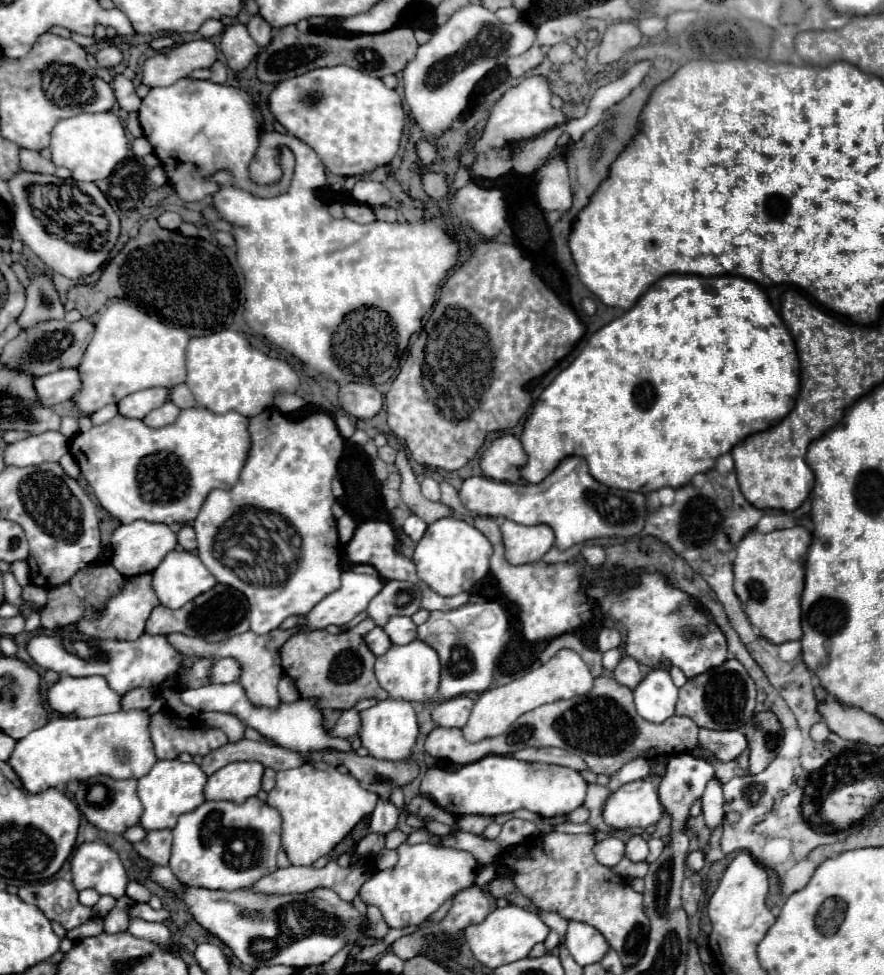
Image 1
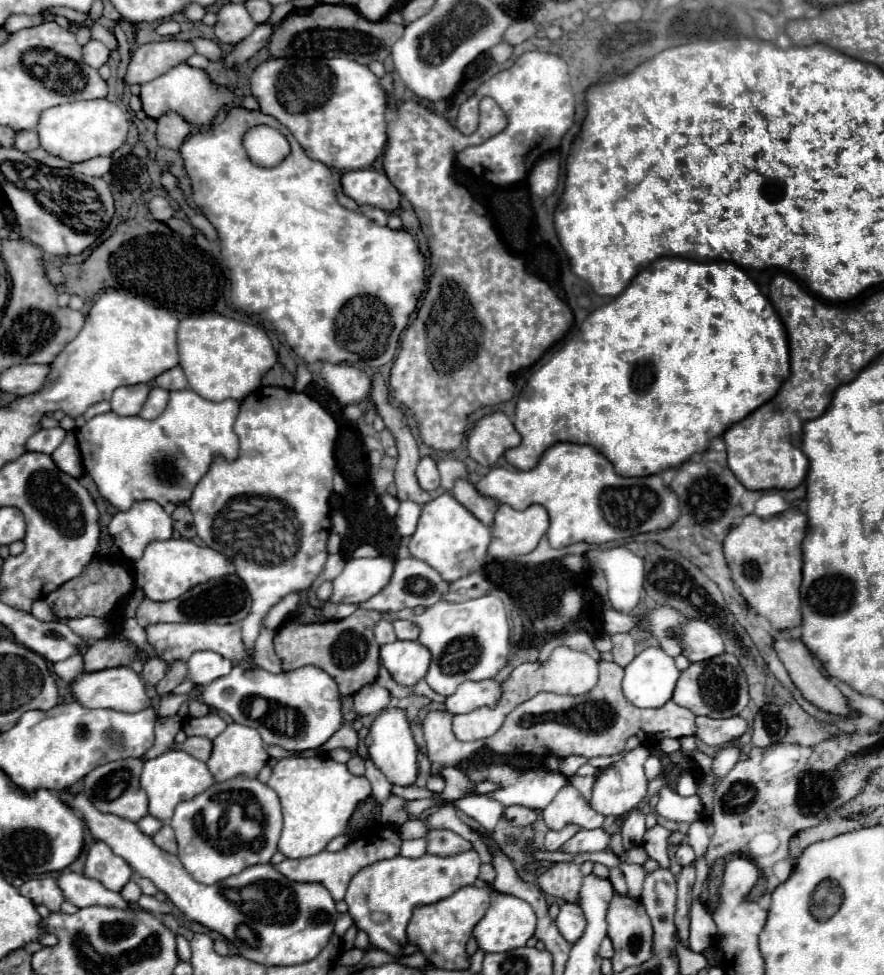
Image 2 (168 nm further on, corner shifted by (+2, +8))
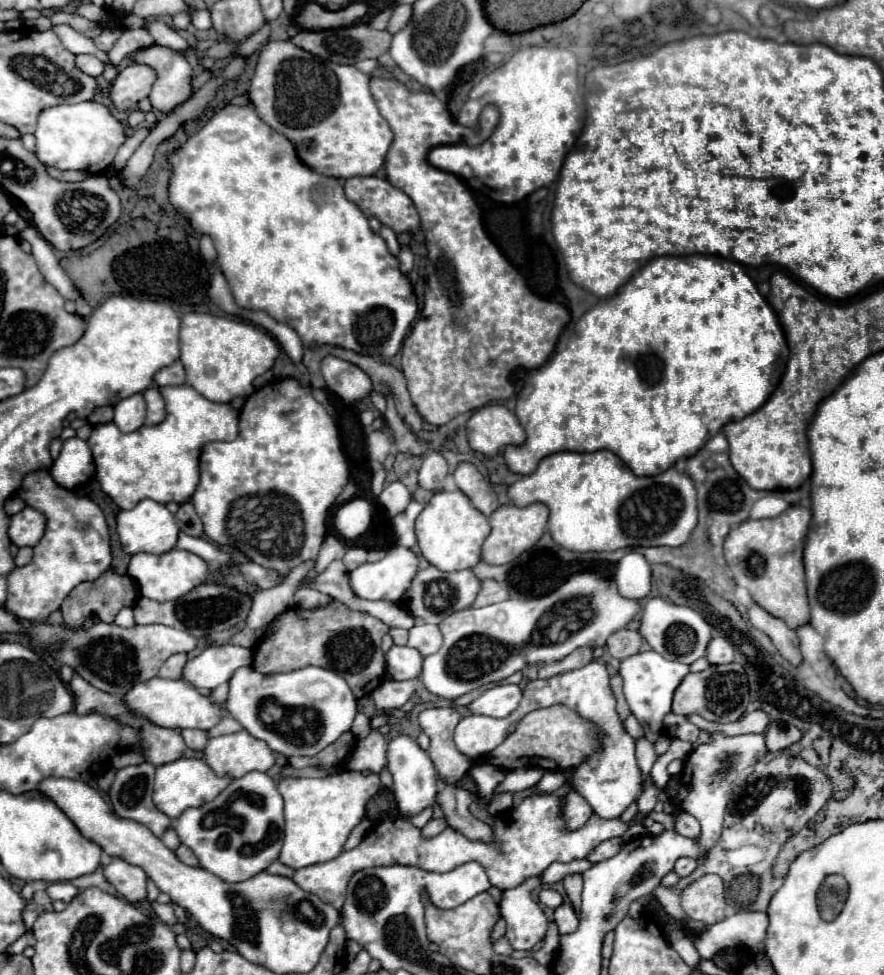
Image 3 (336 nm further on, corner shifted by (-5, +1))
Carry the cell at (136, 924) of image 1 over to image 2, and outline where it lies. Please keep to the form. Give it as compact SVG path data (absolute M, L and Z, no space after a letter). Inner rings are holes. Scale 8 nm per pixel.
M63 873L63 875L59 875L59 887L63 889L65 899L71 901L77 907L103 905L103 907L127 909L127 903L123 901L123 897L119 893L107 891L99 881L87 879L81 873Z

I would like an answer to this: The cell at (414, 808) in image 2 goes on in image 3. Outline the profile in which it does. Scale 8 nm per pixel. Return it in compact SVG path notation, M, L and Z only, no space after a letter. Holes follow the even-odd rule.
M554 770L554 772L546 772L546 774L544 774L544 778L536 784L536 788L538 788L540 792L550 794L550 792L556 792L564 782L566 782L564 774L562 774L562 772L558 772L558 770Z

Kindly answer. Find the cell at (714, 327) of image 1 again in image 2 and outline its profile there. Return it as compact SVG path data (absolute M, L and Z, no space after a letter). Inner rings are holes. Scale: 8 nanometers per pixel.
M661 257L653 261L647 269L643 269L631 283L629 287L615 297L611 303L595 309L581 329L559 349L555 355L539 367L539 371L533 373L529 383L523 389L523 395L517 401L515 407L515 429L523 437L519 447L513 447L505 453L507 461L521 469L529 471L539 463L539 455L547 451L547 447L559 443L559 441L569 441L569 443L587 443L595 447L595 451L607 455L611 459L615 473L617 475L627 475L627 477L643 477L643 475L657 475L661 471L679 467L679 463L687 463L687 459L695 453L705 453L711 447L711 441L717 437L723 437L727 427L731 423L739 423L739 419L745 419L755 411L755 407L761 407L767 403L767 399L775 397L775 391L787 381L789 371L789 347L787 347L787 333L785 327L769 303L767 297L759 291L758 284L743 271L739 265L731 261L689 261L689 259L679 259L679 257Z

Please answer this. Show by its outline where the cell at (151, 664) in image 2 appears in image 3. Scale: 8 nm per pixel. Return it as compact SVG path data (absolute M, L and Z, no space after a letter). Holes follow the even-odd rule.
M172 654L160 668L160 674L162 678L172 678L172 680L180 680L180 672L184 668L188 660L188 654Z

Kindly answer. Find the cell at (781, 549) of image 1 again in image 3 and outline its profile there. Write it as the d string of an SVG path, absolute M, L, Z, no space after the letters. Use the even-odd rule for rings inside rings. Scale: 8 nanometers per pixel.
M788 506L776 518L746 520L730 530L724 542L724 558L732 570L734 582L748 588L754 602L772 616L784 620L790 628L800 628L810 620L810 606L806 598L802 548L810 524L810 508Z

